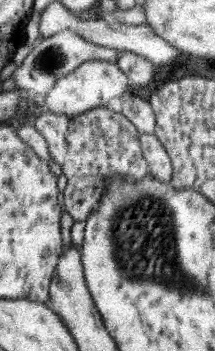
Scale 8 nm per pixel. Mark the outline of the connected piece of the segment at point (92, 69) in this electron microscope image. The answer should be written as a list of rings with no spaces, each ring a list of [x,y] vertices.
[[[90,60],[79,65],[72,73],[61,77],[46,94],[44,109],[67,116],[77,116],[94,108],[106,107],[110,99],[120,97],[128,87],[126,73],[117,62]]]

